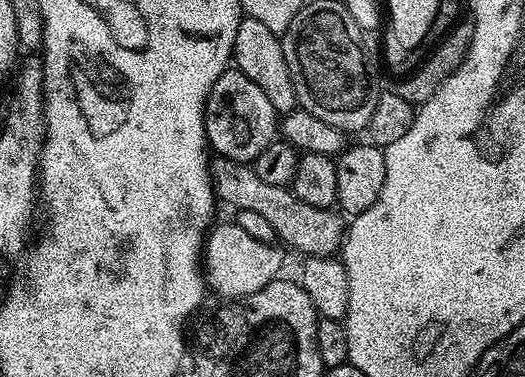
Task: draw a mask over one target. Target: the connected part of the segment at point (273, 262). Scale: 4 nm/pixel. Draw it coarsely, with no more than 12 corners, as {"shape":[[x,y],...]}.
{"shape":[[236,222],[205,237],[208,287],[237,302],[278,279],[280,247]]}

